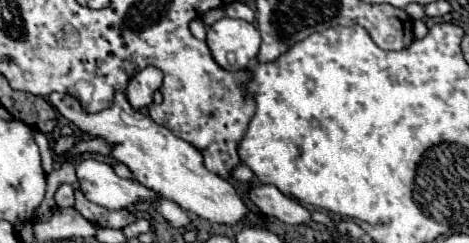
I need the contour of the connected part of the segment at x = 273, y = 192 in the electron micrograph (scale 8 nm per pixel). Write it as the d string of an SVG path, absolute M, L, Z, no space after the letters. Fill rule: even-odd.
M257 185L249 191L251 201L271 217L277 217L289 225L307 225L311 221L311 213L291 197L285 197L273 185Z

